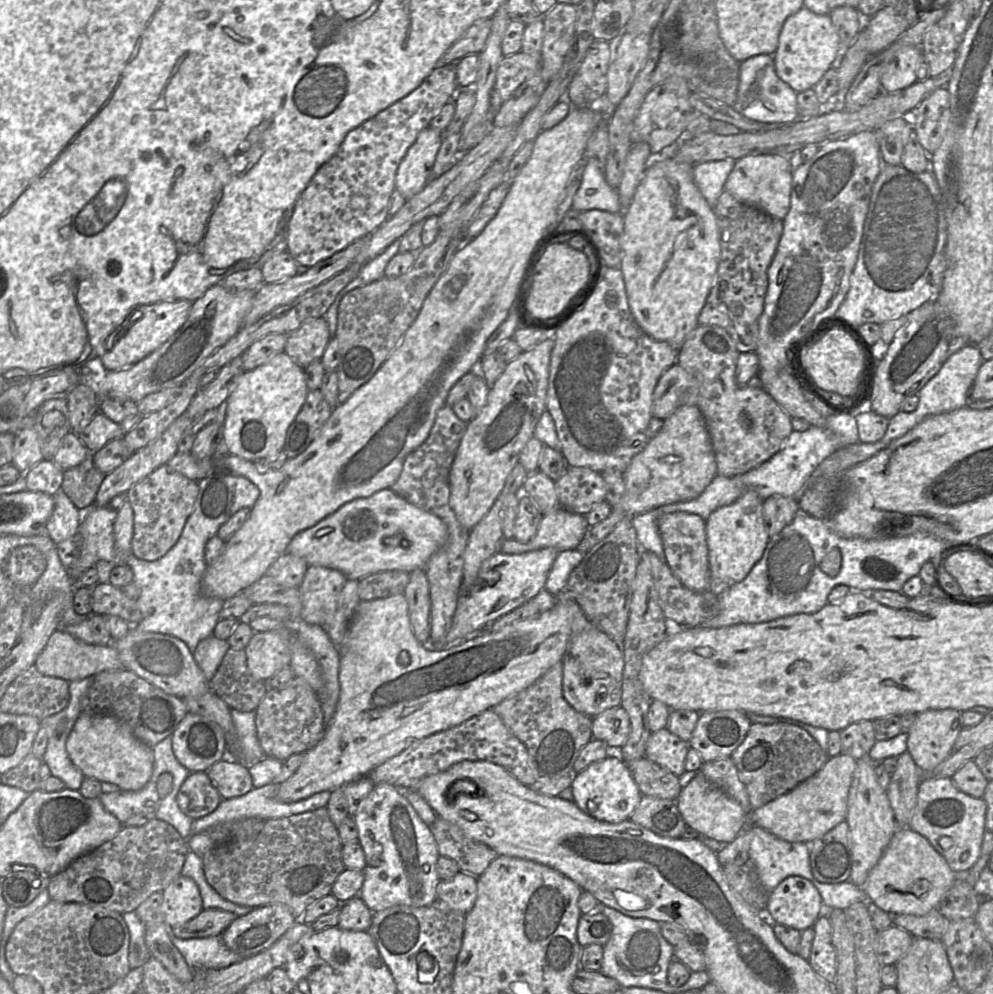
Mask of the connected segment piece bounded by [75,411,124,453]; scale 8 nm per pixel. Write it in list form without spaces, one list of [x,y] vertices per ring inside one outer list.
[[[101,411],[95,414],[87,427],[75,433],[78,434],[89,453],[94,453],[111,440],[124,436],[120,425],[109,419]]]

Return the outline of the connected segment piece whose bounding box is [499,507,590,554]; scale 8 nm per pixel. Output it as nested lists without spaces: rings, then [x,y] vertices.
[[[558,507],[550,513],[543,514],[538,531],[531,540],[521,543],[515,539],[503,538],[499,552],[521,554],[543,548],[555,548],[559,552],[576,550],[589,530],[584,515]]]

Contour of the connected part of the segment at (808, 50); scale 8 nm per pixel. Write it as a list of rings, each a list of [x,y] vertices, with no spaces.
[[[803,6],[783,23],[773,54],[775,73],[796,93],[813,89],[843,49],[830,16],[815,14]]]

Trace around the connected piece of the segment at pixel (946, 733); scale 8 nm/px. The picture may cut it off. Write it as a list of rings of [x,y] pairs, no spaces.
[[[942,709],[917,714],[907,733],[907,750],[923,775],[930,774],[950,755],[964,728],[961,713]]]

